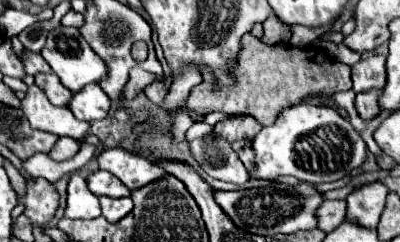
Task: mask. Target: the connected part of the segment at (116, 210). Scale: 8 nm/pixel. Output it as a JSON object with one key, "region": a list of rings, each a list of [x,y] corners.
{"region":[[[99,198],[101,208],[103,208],[103,216],[109,222],[119,222],[123,216],[127,216],[133,210],[133,202],[131,198]]]}

